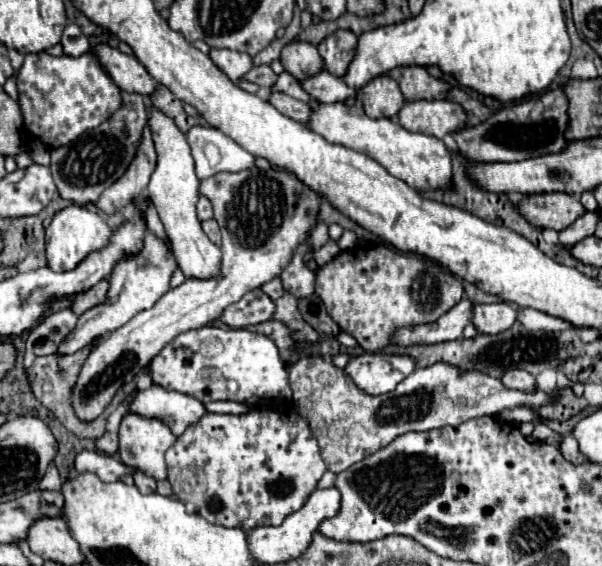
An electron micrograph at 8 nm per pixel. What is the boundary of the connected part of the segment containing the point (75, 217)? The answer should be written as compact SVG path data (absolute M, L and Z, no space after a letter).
M68 206L60 210L50 226L46 228L46 260L48 266L54 272L64 272L64 270L74 270L90 252L100 250L108 244L108 238L112 236L112 228L92 210L84 206Z

